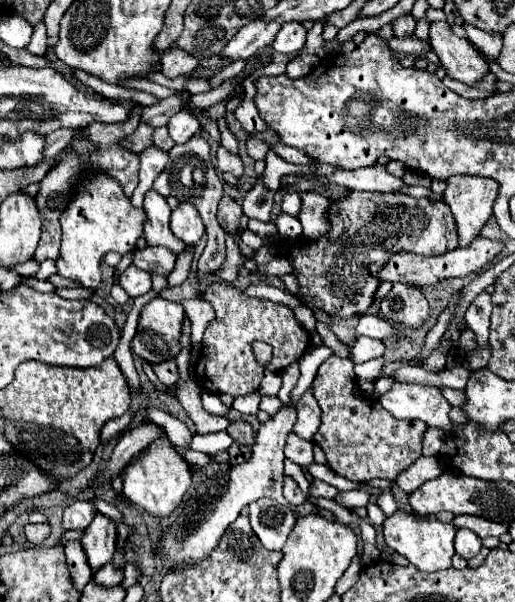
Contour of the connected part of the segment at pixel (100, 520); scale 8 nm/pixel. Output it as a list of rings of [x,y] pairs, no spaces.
[[[98,512],[80,540],[86,550],[86,558],[90,560],[90,568],[98,570],[100,566],[112,560],[116,552],[116,540],[118,540],[118,530],[114,520]]]

